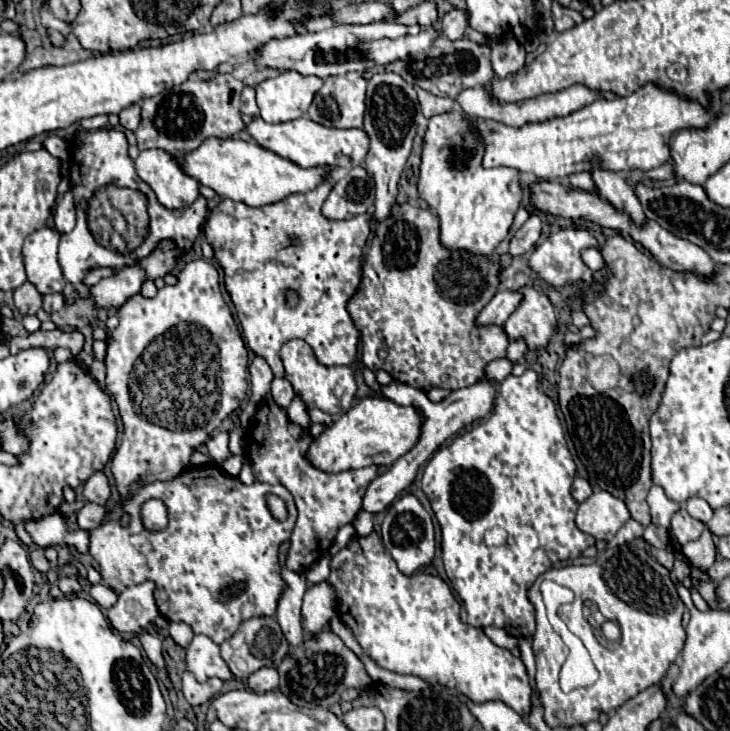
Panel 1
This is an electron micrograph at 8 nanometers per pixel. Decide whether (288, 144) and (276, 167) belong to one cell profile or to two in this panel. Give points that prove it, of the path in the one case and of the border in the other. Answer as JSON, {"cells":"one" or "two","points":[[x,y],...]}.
{"cells":"two","points":[[253,141],[256,141],[262,148],[270,150],[270,152],[274,152],[274,154],[278,154],[282,158],[287,158],[302,168],[322,166]]}

